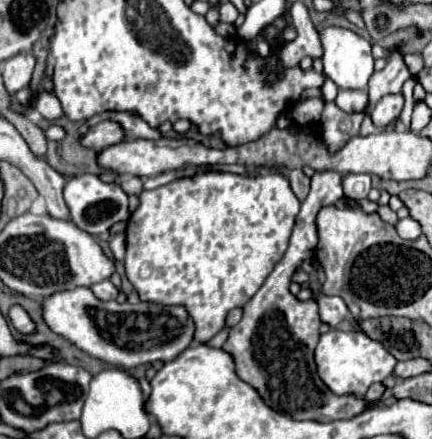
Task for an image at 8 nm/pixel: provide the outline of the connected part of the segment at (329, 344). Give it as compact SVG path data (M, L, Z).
M330 329L328 333L320 335L314 359L318 365L320 379L334 395L356 395L358 399L364 399L368 387L390 377L396 367L396 357L380 341L370 339L362 331Z

